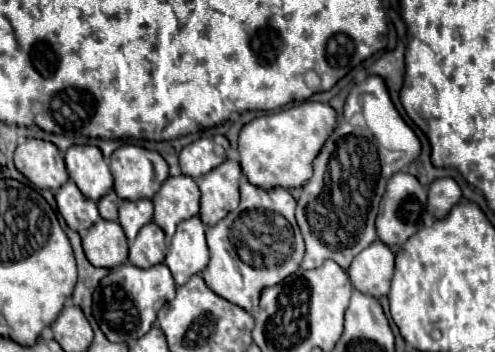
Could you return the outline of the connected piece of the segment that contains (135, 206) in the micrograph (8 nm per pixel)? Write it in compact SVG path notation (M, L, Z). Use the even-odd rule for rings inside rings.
M138 199L138 201L122 201L118 209L118 223L122 225L126 237L132 241L140 227L152 221L154 205L150 199Z

